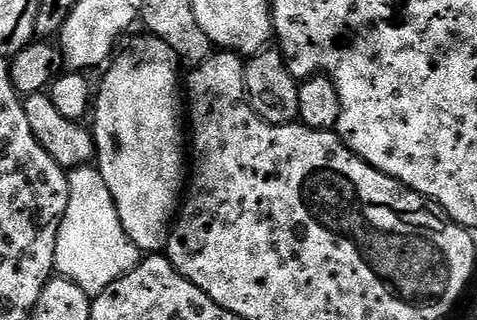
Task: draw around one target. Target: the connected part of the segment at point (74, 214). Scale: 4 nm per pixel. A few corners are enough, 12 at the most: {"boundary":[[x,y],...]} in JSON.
{"boundary":[[94,165],[68,173],[55,274],[94,300],[141,261]]}

